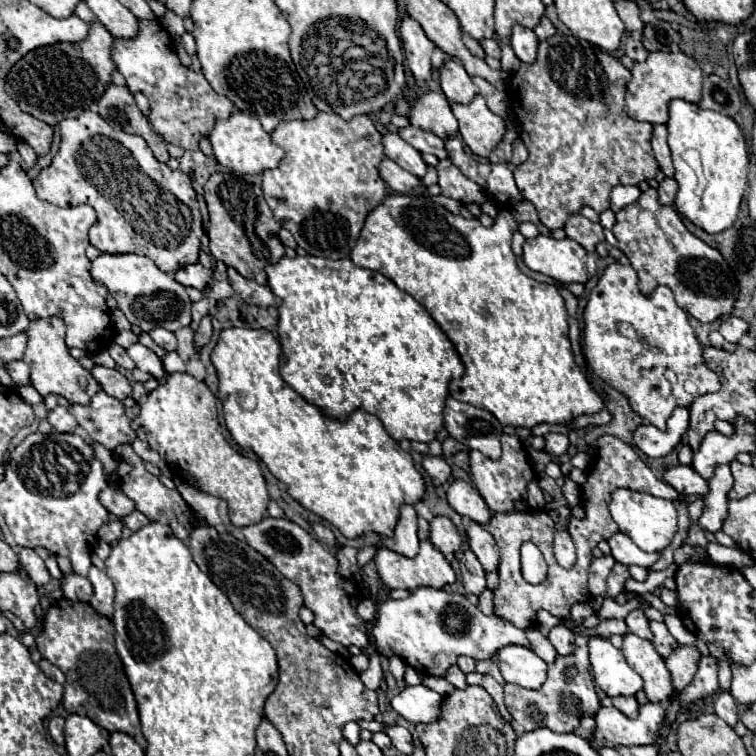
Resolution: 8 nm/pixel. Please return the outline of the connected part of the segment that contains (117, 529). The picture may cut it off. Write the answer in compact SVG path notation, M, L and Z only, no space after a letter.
M115 520L115 522L103 524L99 528L99 532L97 532L97 538L113 544L113 542L117 542L121 538L121 534L123 534L123 520Z

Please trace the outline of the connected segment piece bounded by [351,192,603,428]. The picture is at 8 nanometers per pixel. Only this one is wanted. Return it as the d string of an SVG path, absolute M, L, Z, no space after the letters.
M409 192L409 194L389 194L375 210L371 210L371 214L367 214L365 226L361 230L361 236L351 252L351 260L355 262L355 266L359 268L371 268L375 272L381 272L383 276L387 276L389 280L393 280L397 284L397 288L401 288L403 292L411 294L419 304L425 306L425 310L437 320L437 324L443 328L443 332L449 336L449 340L455 344L455 350L459 352L463 364L465 364L465 376L461 380L453 380L449 384L449 394L455 400L461 402L469 402L477 408L485 408L491 414L495 414L495 418L503 424L503 426L515 426L515 428L533 428L537 424L561 424L567 422L571 418L577 418L581 414L595 414L603 408L603 398L599 394L595 394L589 386L589 382L585 380L585 376L581 374L581 370L577 368L573 354L571 354L571 342L567 336L569 324L567 324L567 308L565 302L559 294L559 290L553 284L543 284L537 282L529 276L525 276L517 264L515 264L515 254L511 252L511 236L517 230L517 222L511 214L501 214L497 216L495 224L491 228L481 226L481 222L477 218L463 218L457 216L453 212L449 212L447 208L439 206L437 202L431 200L431 196L427 192Z

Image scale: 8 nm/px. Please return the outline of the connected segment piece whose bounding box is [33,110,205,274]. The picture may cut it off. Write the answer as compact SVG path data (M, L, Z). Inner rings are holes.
M85 110L79 118L67 118L59 122L61 146L57 156L45 166L33 180L35 192L41 200L47 200L61 208L87 204L97 212L95 224L89 228L89 242L107 254L139 254L151 258L159 270L175 274L187 264L195 264L199 258L199 246L203 232L201 212L191 186L191 178L181 170L171 170L159 162L141 136L127 134L111 128L99 114Z

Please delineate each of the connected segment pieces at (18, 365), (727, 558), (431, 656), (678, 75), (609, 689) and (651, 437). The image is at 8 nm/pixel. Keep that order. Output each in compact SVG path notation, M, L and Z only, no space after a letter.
M23 360L9 362L7 370L9 370L9 374L11 374L11 378L13 378L13 382L17 386L29 386L31 384L31 380L29 380L29 366Z
M709 542L707 544L707 554L709 560L719 564L719 566L735 566L735 568L743 568L743 566L753 566L755 560L749 554L743 554L737 546L721 546L719 542Z
M417 588L405 600L387 600L381 604L373 622L373 642L385 656L399 656L405 664L429 676L445 676L447 668L457 662L459 656L471 656L475 660L489 660L497 650L509 644L529 646L525 632L499 616L485 616L463 594L449 594L435 588Z
M651 52L645 62L635 62L631 70L633 78L627 84L625 94L625 112L633 120L645 120L649 124L665 124L667 122L667 104L673 98L681 98L685 102L697 104L701 100L701 84L703 72L697 62L683 52Z
M589 638L589 658L593 680L609 698L633 696L643 688L641 676L607 638Z
M679 408L667 420L667 428L663 432L653 424L641 424L637 426L633 440L635 446L651 458L667 456L671 448L675 448L681 442L683 434L687 432L687 426L689 426L689 408Z

